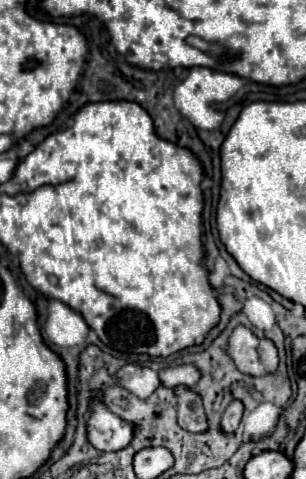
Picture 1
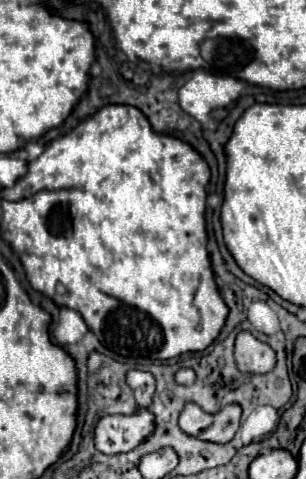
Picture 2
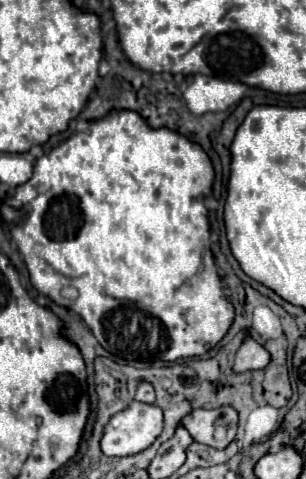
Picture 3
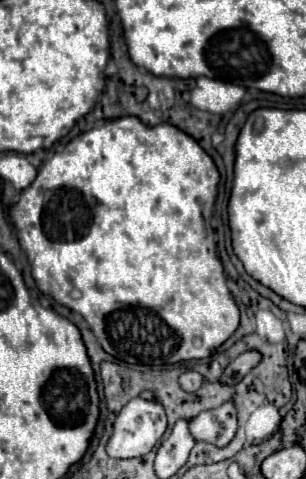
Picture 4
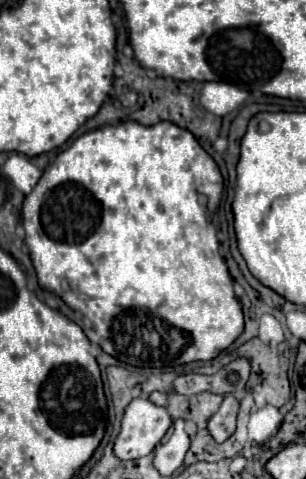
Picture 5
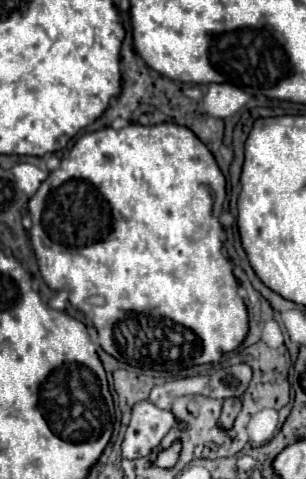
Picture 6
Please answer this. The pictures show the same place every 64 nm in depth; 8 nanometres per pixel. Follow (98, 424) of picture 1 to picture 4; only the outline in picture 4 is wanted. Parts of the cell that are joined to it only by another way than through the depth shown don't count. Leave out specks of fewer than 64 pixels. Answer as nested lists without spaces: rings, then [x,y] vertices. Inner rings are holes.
[[[120,414],[114,424],[114,434],[108,442],[108,454],[112,458],[138,458],[148,454],[154,444],[166,432],[166,414],[160,418],[144,418],[146,414],[132,414],[126,418]]]

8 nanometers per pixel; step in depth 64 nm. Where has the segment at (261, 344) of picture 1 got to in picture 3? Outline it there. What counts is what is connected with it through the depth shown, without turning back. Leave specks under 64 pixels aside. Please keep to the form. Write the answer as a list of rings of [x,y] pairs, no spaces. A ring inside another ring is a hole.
[[[246,338],[244,344],[240,346],[234,362],[234,372],[242,374],[246,370],[258,370],[264,368],[270,362],[270,354],[252,338]]]

